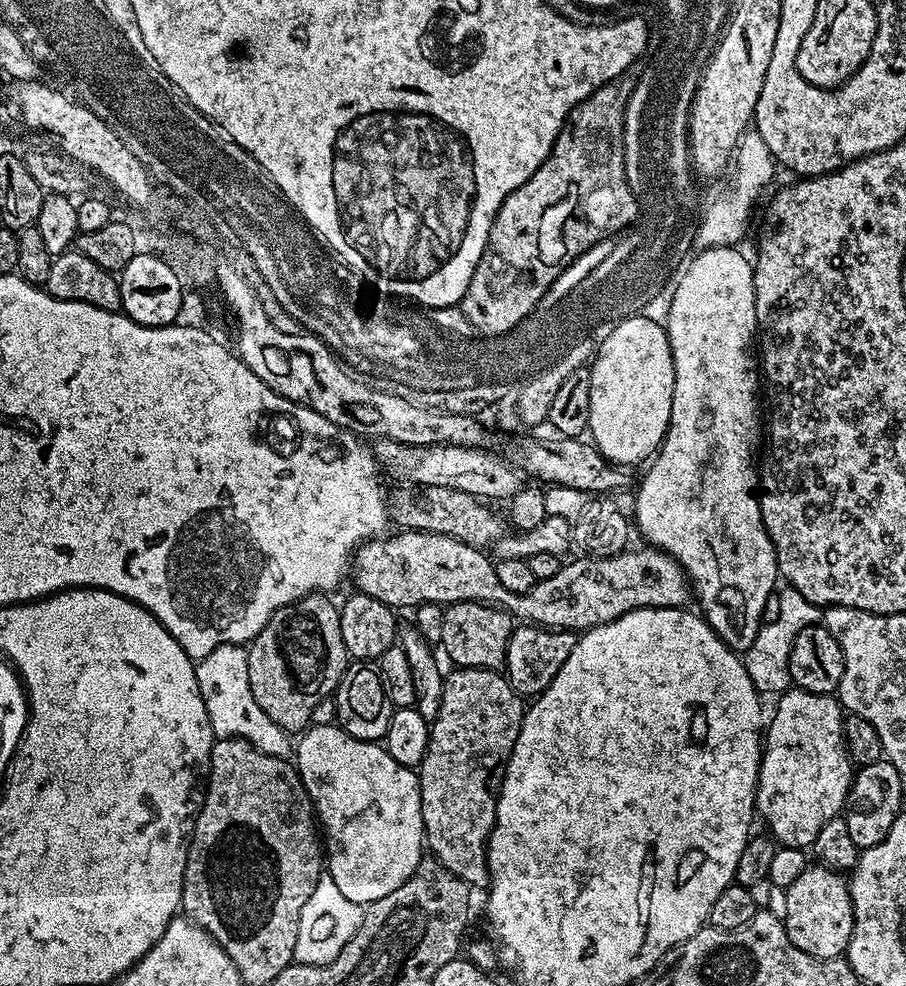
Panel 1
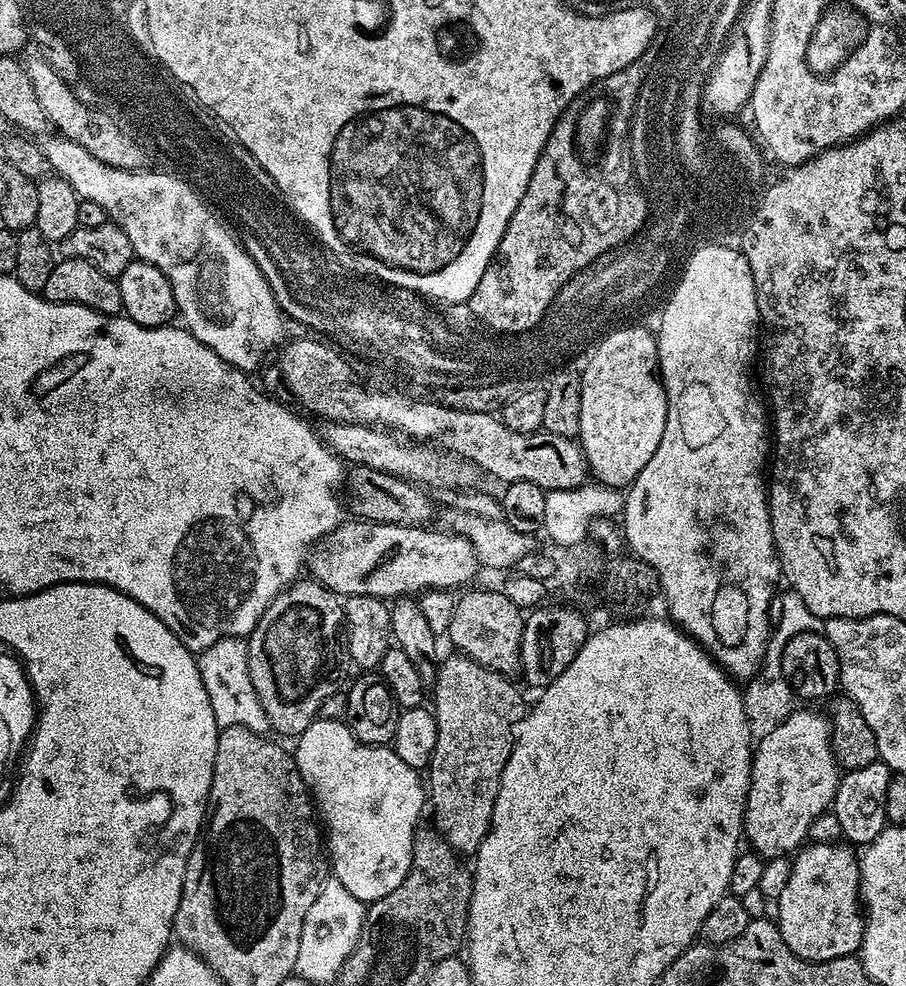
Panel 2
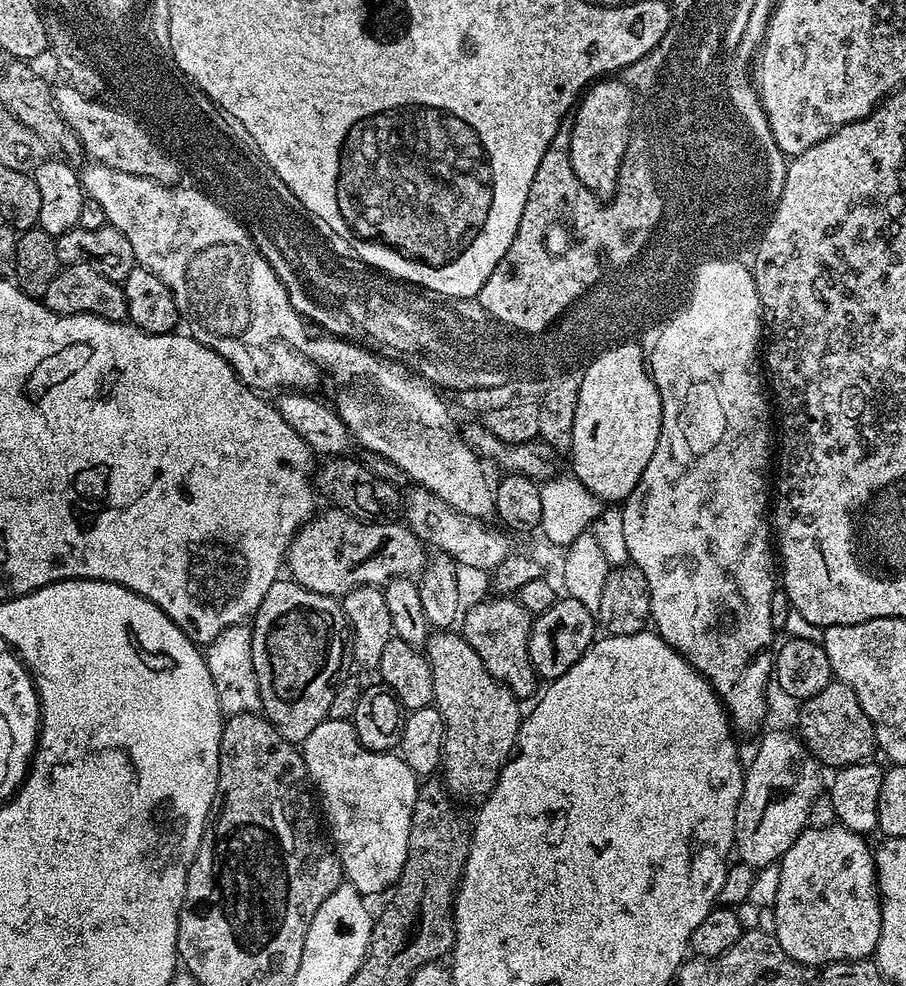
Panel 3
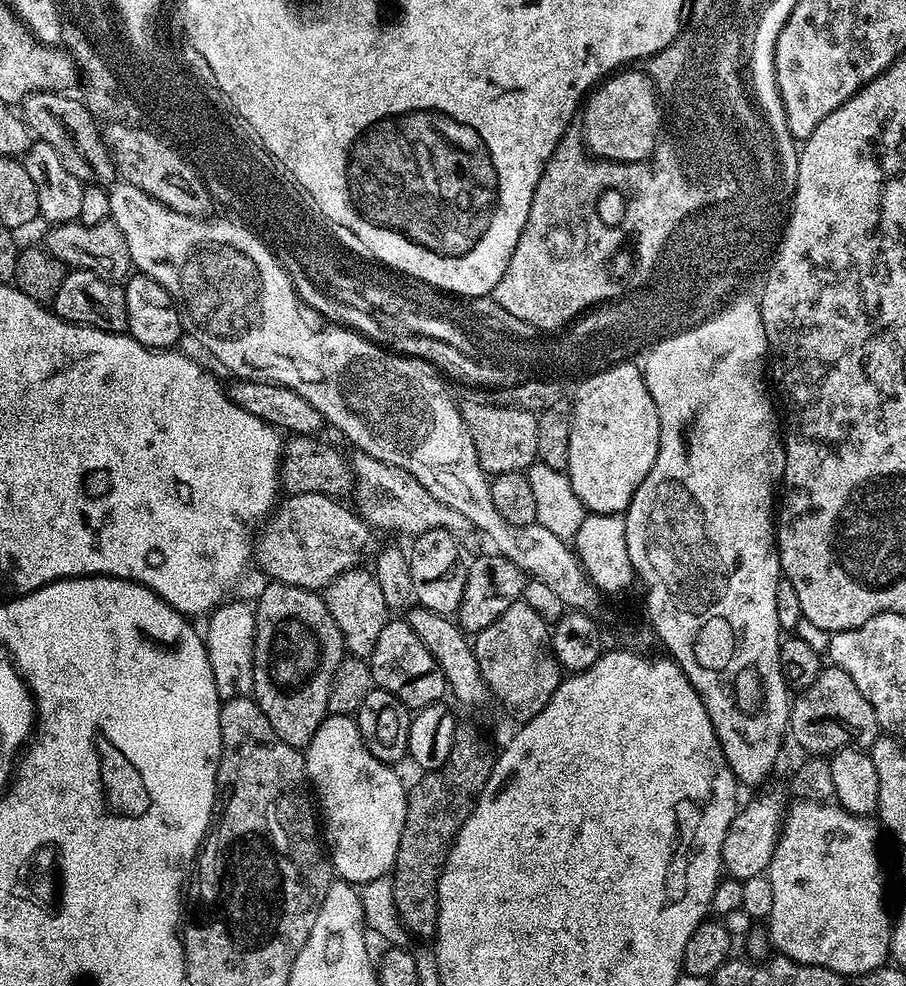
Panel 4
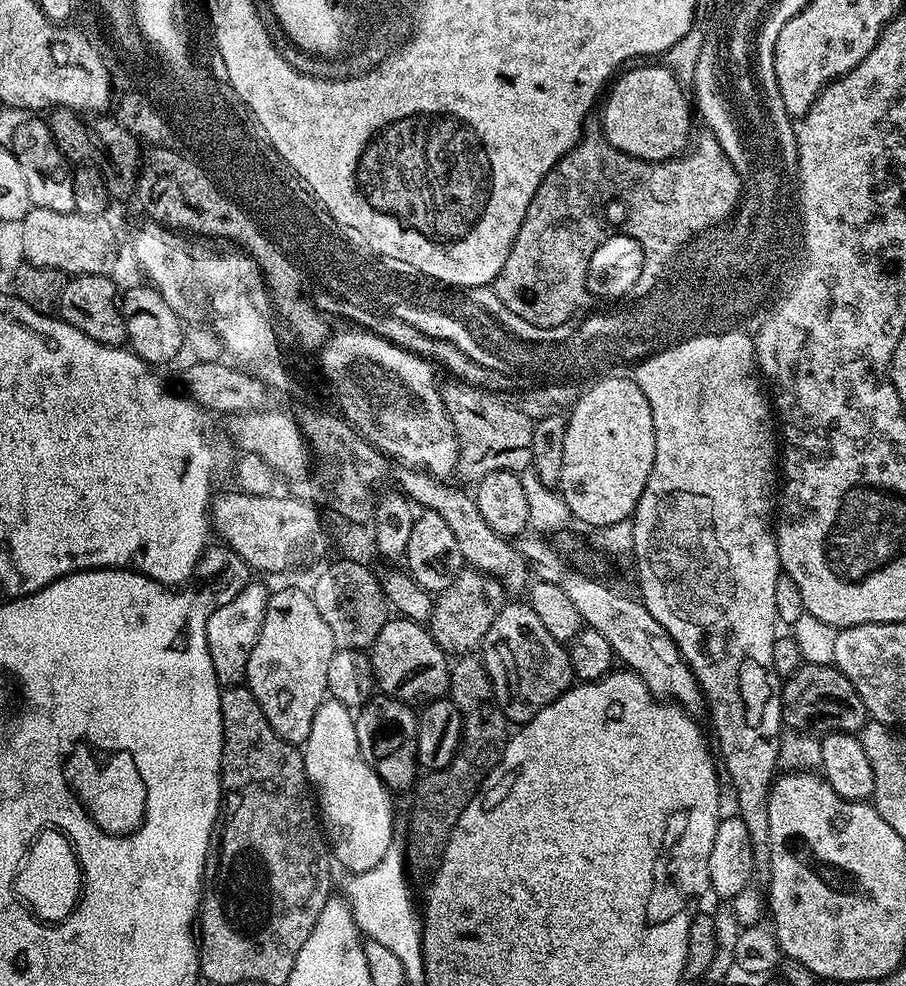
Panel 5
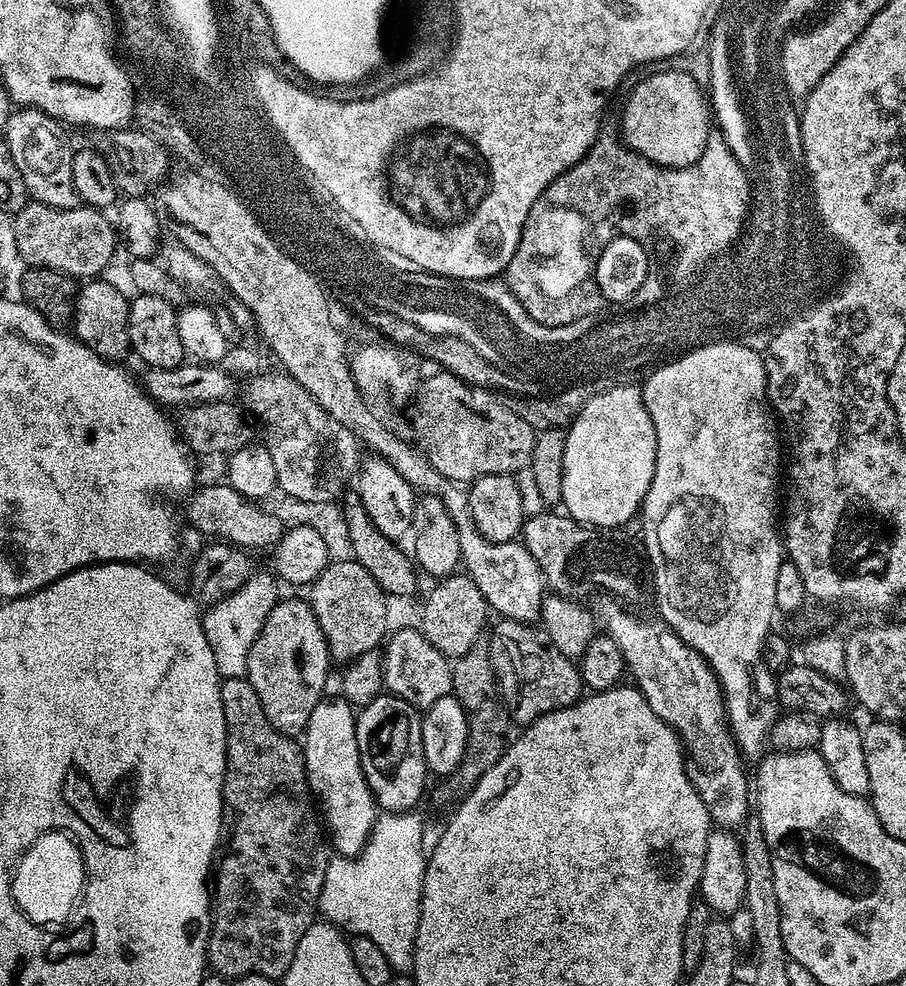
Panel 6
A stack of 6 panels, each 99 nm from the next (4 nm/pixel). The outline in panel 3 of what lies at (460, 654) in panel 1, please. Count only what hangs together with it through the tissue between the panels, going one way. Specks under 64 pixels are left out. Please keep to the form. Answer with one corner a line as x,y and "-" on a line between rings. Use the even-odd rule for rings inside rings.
496,598
500,600
484,600
462,616
464,629
462,635
467,644
482,658
482,666
490,670
496,680
501,680
517,698
525,698
532,691
537,691
538,677
530,662
528,647
532,633
532,613
527,612
515,598

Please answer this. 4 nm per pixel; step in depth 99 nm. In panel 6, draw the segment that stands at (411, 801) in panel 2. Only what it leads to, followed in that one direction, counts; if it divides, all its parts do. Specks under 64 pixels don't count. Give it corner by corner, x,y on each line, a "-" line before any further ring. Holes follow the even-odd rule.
325,698
318,706
314,706
314,714
310,714
310,722
304,727
302,733
302,751
304,753
304,769
308,775
308,788
313,797
318,801
319,807
328,811
326,816
326,832
330,837
330,844
341,856
359,856
368,841
368,835
372,833
376,825
378,805
370,786
364,777
362,762
358,754
358,742
356,741
357,713
353,705
343,698
331,700

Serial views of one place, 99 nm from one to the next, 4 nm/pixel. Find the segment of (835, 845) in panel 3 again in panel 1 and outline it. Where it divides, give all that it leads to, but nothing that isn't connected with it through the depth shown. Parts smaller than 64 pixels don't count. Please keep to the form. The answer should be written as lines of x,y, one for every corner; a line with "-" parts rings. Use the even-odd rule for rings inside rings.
809,866
802,874
798,874
797,880
783,896
784,928
795,948
815,956
818,960
835,960
847,953
854,926
854,914
852,890
849,881
841,873
827,866

